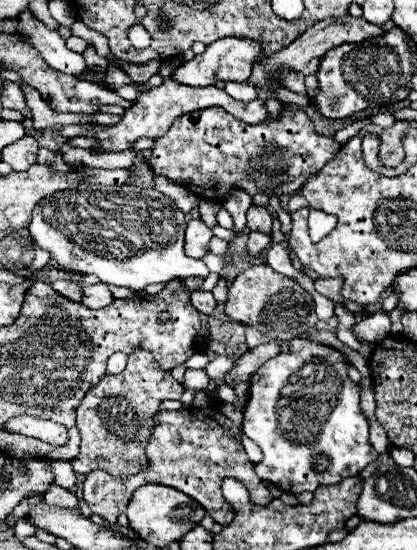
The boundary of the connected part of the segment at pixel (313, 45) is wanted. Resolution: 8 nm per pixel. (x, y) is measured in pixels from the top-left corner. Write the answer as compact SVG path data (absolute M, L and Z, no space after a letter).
M344 16L344 18L330 18L330 20L322 20L322 22L316 22L314 28L306 30L300 38L296 38L290 46L286 46L284 50L280 50L278 54L272 54L266 62L262 64L254 64L252 66L252 74L250 74L250 84L254 86L266 86L270 88L270 78L268 78L268 72L274 72L278 70L280 66L288 66L288 68L294 68L298 72L302 72L304 76L308 74L316 74L318 70L318 64L322 60L322 56L332 50L334 46L340 46L344 42L350 42L350 44L360 44L364 40L370 40L370 38L378 38L378 36L384 36L384 28L382 26L374 26L370 22L366 22L364 18L354 18L354 16Z

